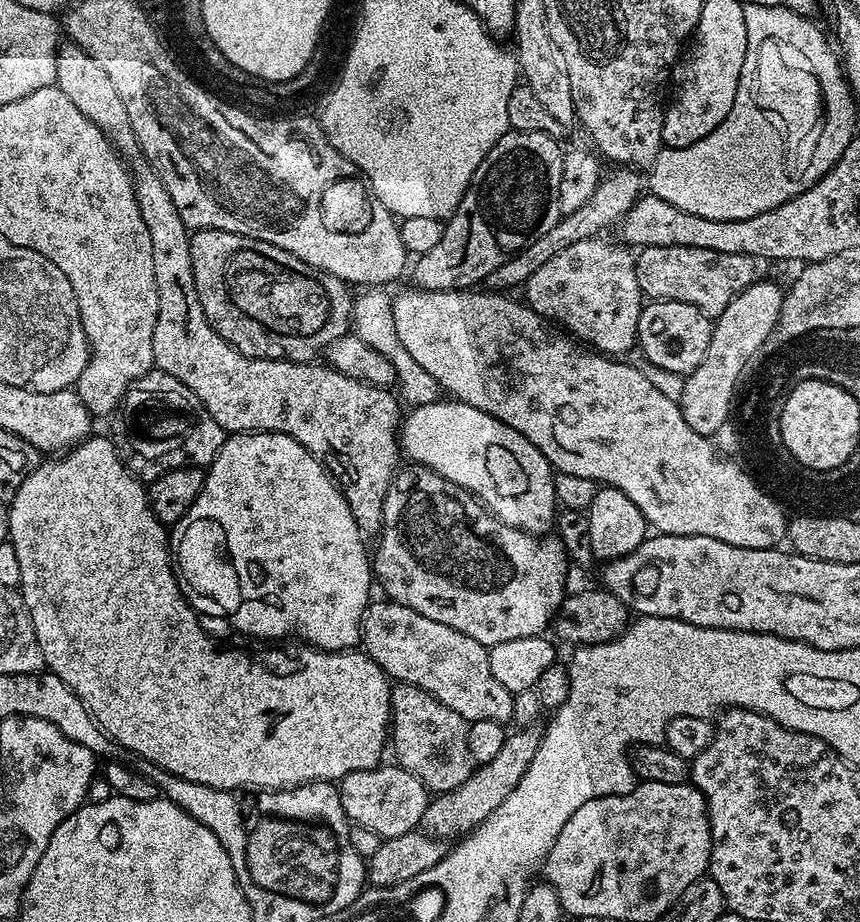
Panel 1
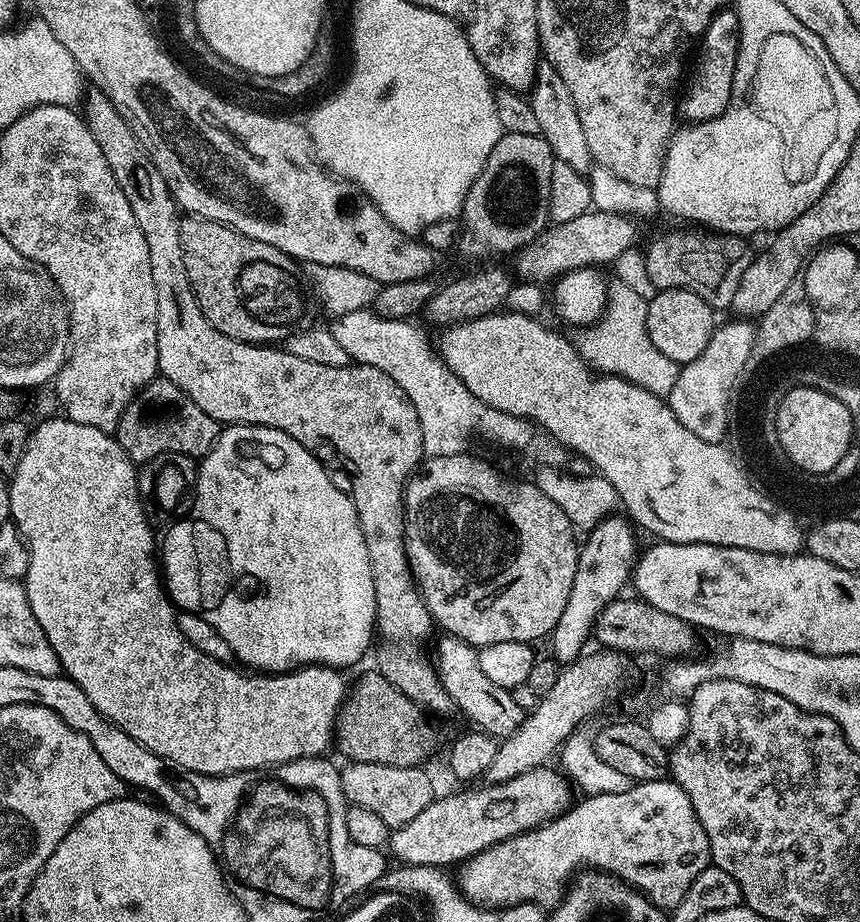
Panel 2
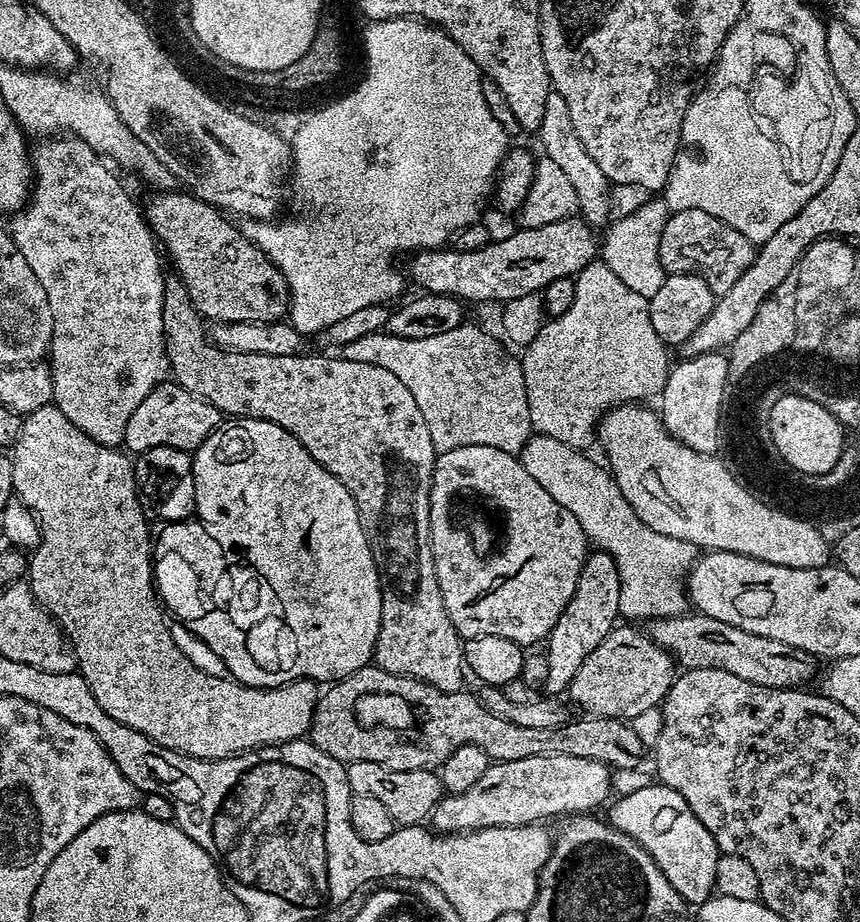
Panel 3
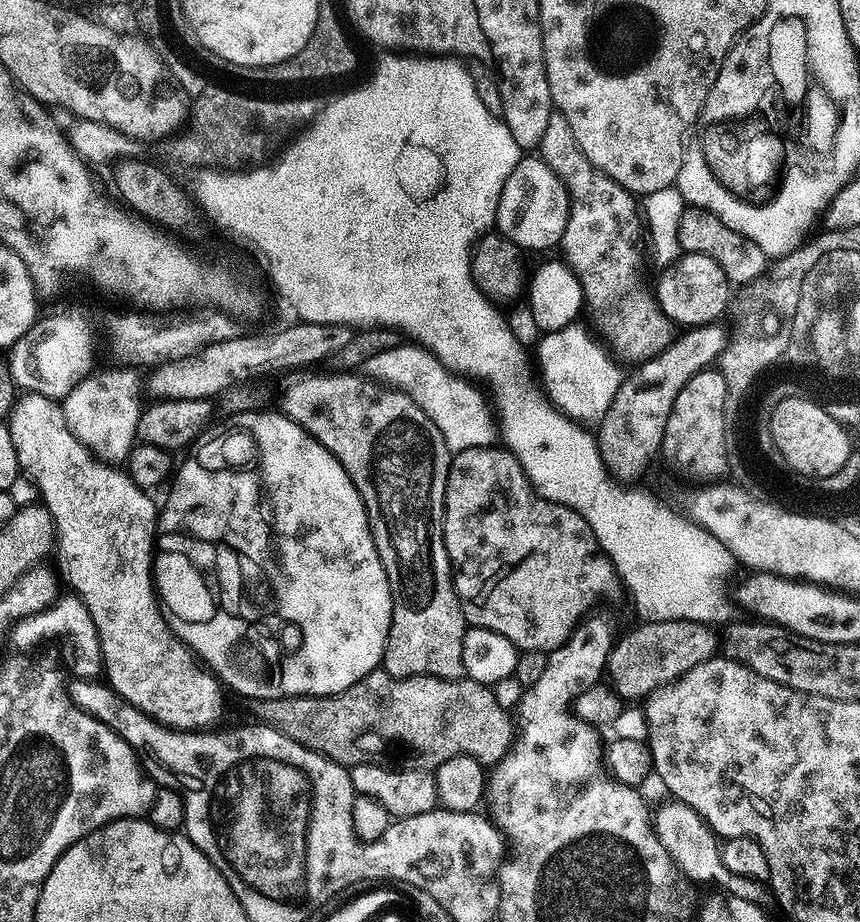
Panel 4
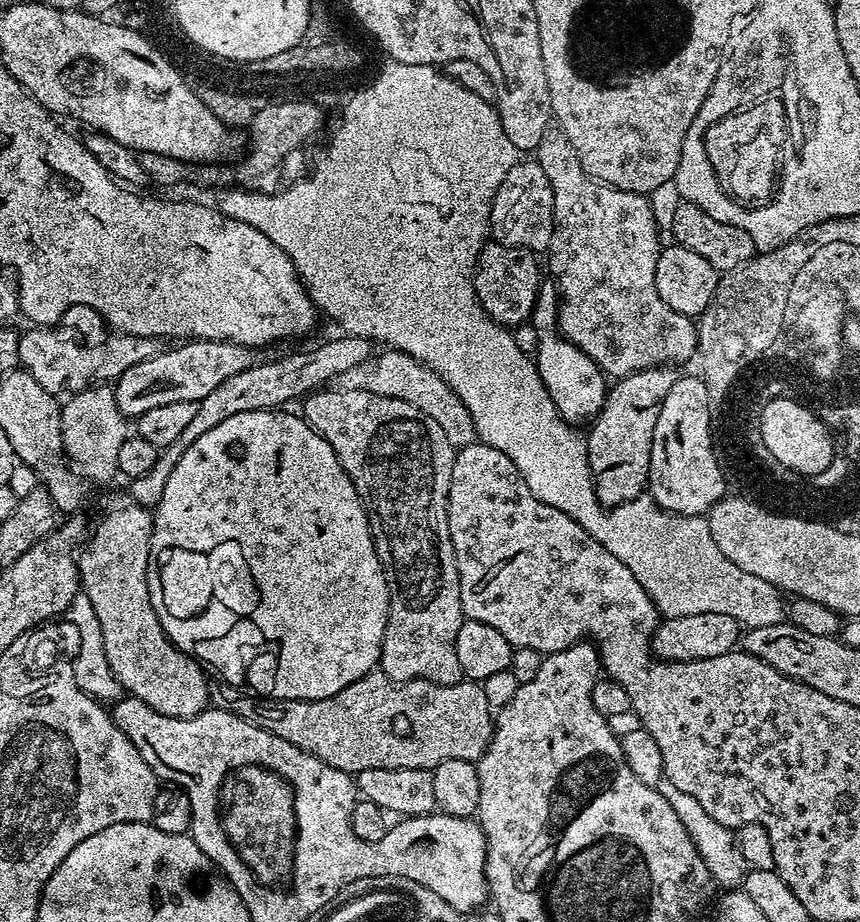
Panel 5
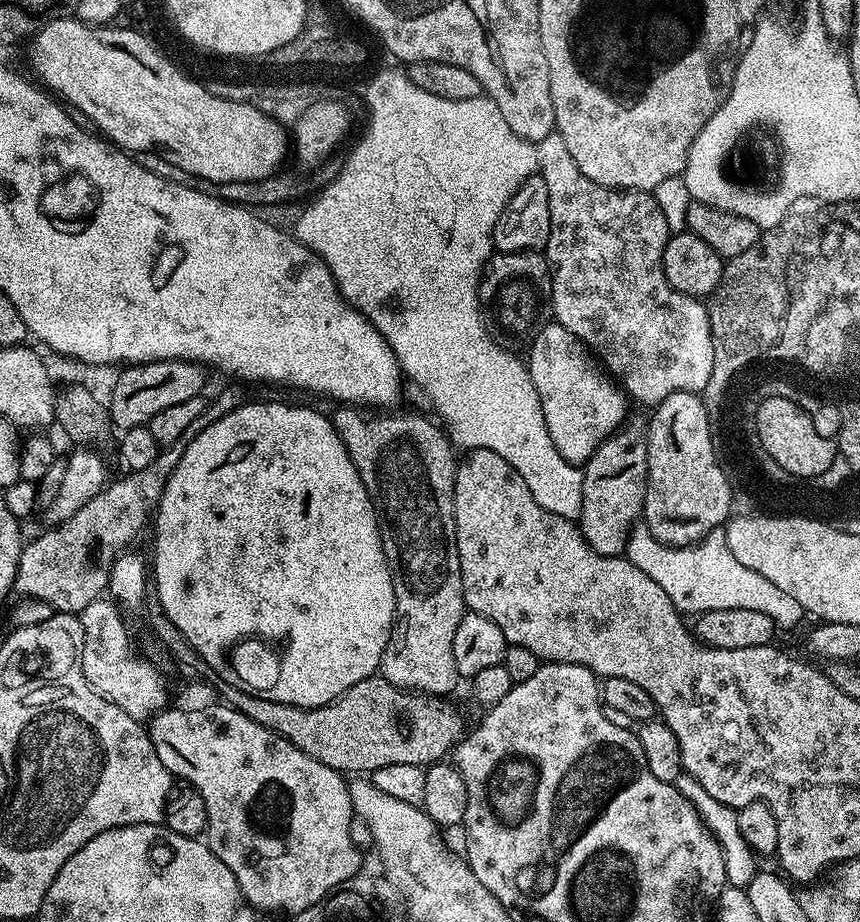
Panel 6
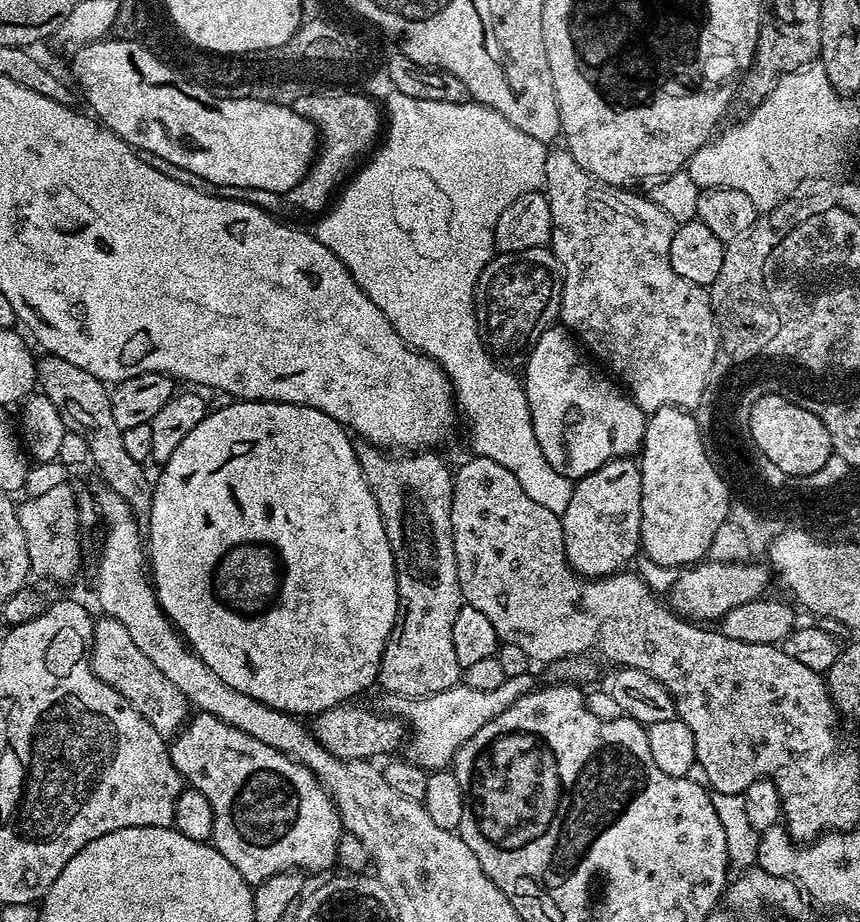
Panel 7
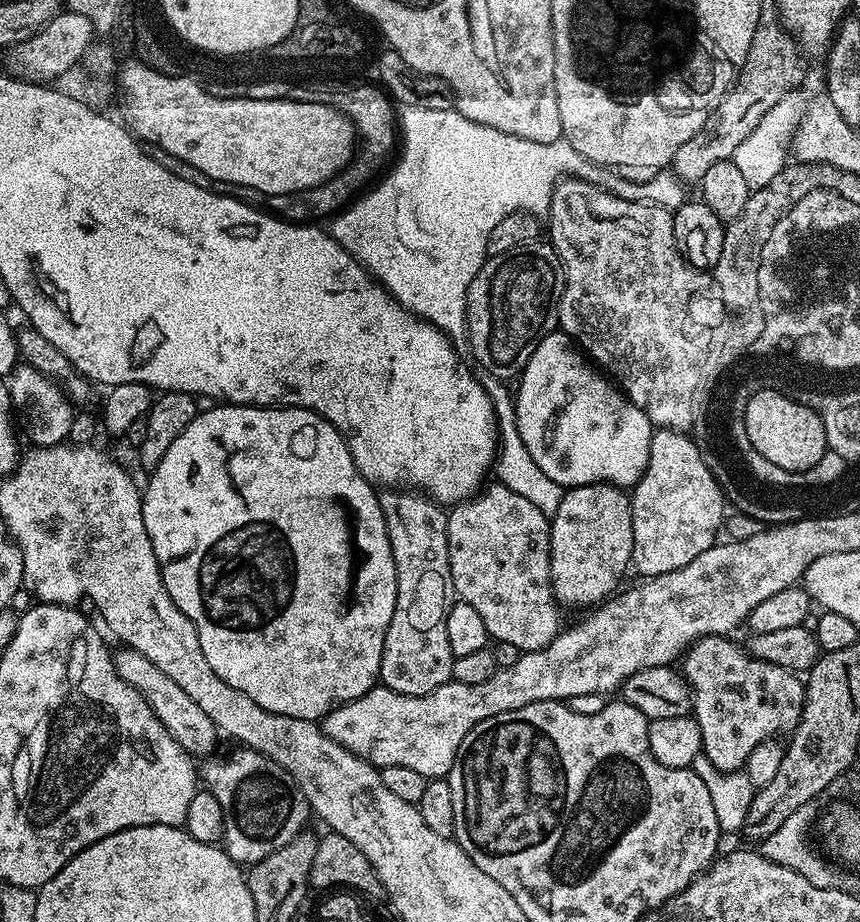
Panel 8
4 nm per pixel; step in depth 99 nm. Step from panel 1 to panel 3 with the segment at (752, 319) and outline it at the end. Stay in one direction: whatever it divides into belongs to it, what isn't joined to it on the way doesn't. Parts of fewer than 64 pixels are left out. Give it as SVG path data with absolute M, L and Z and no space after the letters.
M723 351L703 352L697 356L681 359L681 364L671 369L664 391L658 397L658 411L671 436L678 438L695 452L719 453L722 447L722 417L725 408L725 393L728 390L728 357Z

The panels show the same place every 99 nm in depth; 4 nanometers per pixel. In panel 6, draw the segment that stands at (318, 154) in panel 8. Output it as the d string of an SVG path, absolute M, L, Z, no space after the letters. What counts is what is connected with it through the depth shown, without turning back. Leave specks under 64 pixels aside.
M53 18L43 24L31 37L30 43L27 45L27 47L29 46L28 60L32 63L33 70L40 75L39 83L49 93L55 94L65 105L82 110L82 114L86 118L90 118L90 122L96 129L117 148L129 154L135 154L138 151L154 151L166 162L173 163L174 166L181 167L182 170L188 171L200 179L208 179L215 185L226 182L254 183L260 179L266 179L268 176L275 176L281 171L280 163L283 162L287 150L288 152L290 150L287 148L287 144L290 144L290 136L285 129L274 130L274 126L270 122L265 122L264 116L259 116L260 112L255 112L254 108L240 108L239 103L235 103L234 106L226 106L221 100L200 100L200 98L208 98L208 92L192 92L192 84L184 84L184 80L180 76L176 76L175 70L168 68L168 64L164 64L164 60L160 60L160 56L152 56L151 49L148 49L148 44L144 44L144 40L140 40L140 36L132 36L132 32L88 32L88 30L89 25L82 20Z

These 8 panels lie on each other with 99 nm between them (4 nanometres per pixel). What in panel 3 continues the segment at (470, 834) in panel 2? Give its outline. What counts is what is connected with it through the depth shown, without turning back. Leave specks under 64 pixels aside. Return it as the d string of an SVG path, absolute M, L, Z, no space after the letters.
M550 754L549 756L531 756L530 758L518 758L517 760L501 760L499 762L489 763L486 774L482 774L482 778L478 778L478 782L474 782L474 786L470 786L470 790L464 790L462 794L448 794L438 801L436 809L430 817L430 824L437 833L440 834L463 834L466 832L474 832L477 828L497 828L498 826L522 826L523 824L534 824L544 822L547 816L564 816L569 817L571 814L588 814L603 802L614 788L614 776L608 765L598 760L590 758L574 758L570 754Z

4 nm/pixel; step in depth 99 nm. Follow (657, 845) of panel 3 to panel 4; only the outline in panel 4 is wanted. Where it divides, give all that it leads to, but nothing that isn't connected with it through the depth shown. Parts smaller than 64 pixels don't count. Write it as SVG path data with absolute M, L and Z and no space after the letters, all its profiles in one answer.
M675 798L661 803L659 807L661 808L657 812L655 809L654 812L656 837L660 839L662 846L670 854L670 858L676 864L676 867L697 885L713 884L716 887L713 889L727 890L734 896L744 896L746 882L741 876L733 876L730 870L726 870L726 866L720 857L718 837L709 828L708 823L693 808L681 804Z

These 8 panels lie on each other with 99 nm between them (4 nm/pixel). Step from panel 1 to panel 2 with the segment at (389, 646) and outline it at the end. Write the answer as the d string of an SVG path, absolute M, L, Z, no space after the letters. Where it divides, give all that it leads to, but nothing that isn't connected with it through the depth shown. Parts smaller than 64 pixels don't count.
M441 635L441 640L436 644L436 656L434 655L434 667L440 676L442 686L446 694L450 694L455 711L461 712L468 720L473 720L475 727L481 732L488 732L491 736L503 738L514 734L518 726L523 722L525 713L518 702L514 702L511 691L502 686L494 686L490 678L478 666L476 657L477 649L465 640L459 640L457 636Z

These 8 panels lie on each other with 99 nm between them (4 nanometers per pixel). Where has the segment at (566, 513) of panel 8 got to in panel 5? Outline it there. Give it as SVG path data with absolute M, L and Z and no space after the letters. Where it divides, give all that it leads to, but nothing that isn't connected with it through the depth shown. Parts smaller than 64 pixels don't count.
M661 366L619 377L608 389L603 410L587 429L588 465L594 477L596 500L608 510L645 495L654 426L658 426L662 402L666 402L666 394L670 394L670 386L678 378L672 372L671 367Z

